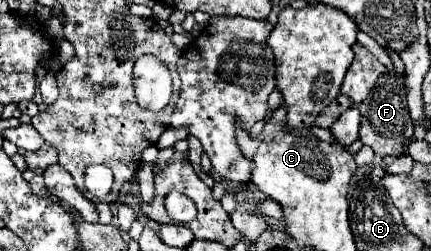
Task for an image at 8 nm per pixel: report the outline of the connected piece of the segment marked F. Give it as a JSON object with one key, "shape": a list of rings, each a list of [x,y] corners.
{"shape":[[[360,30],[357,34],[357,42],[379,59],[379,63],[385,63],[385,67],[387,67],[387,73],[377,79],[373,91],[369,91],[367,99],[359,105],[361,121],[363,121],[361,131],[359,131],[359,139],[363,141],[363,145],[369,145],[381,157],[385,157],[385,155],[401,155],[405,151],[403,139],[409,139],[411,133],[413,133],[413,123],[411,123],[409,109],[407,109],[405,85],[403,85],[403,81],[399,81],[399,77],[397,77],[397,73],[393,69],[391,57],[385,53],[385,49],[373,38]]]}

